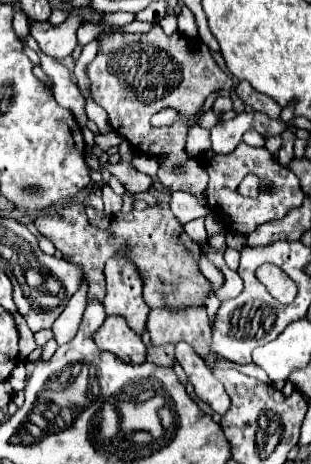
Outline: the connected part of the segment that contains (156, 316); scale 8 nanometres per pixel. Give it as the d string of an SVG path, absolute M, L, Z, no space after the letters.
M205 305L187 309L151 309L147 317L147 331L155 345L187 341L197 355L205 357L209 353L209 317Z

